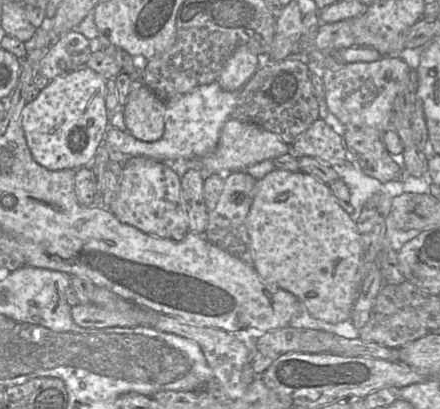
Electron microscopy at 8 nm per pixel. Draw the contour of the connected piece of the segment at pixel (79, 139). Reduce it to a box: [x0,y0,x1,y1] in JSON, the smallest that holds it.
[22,66,109,170]

